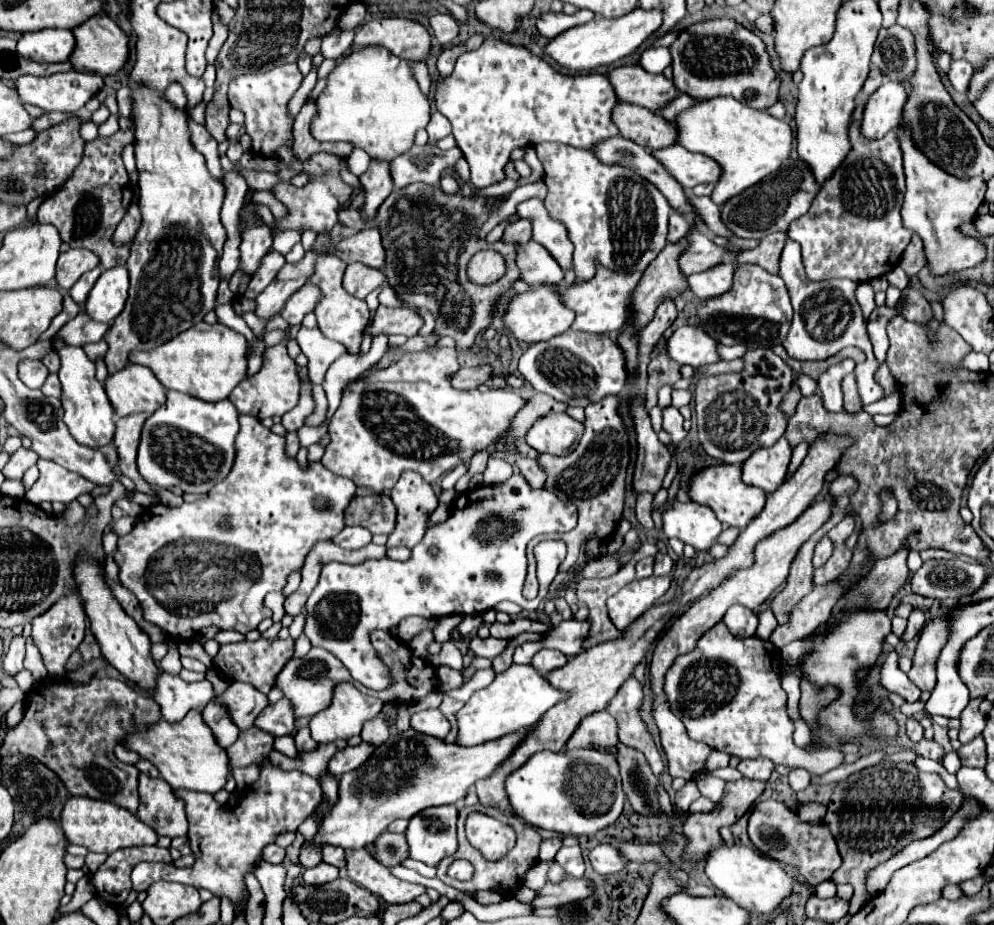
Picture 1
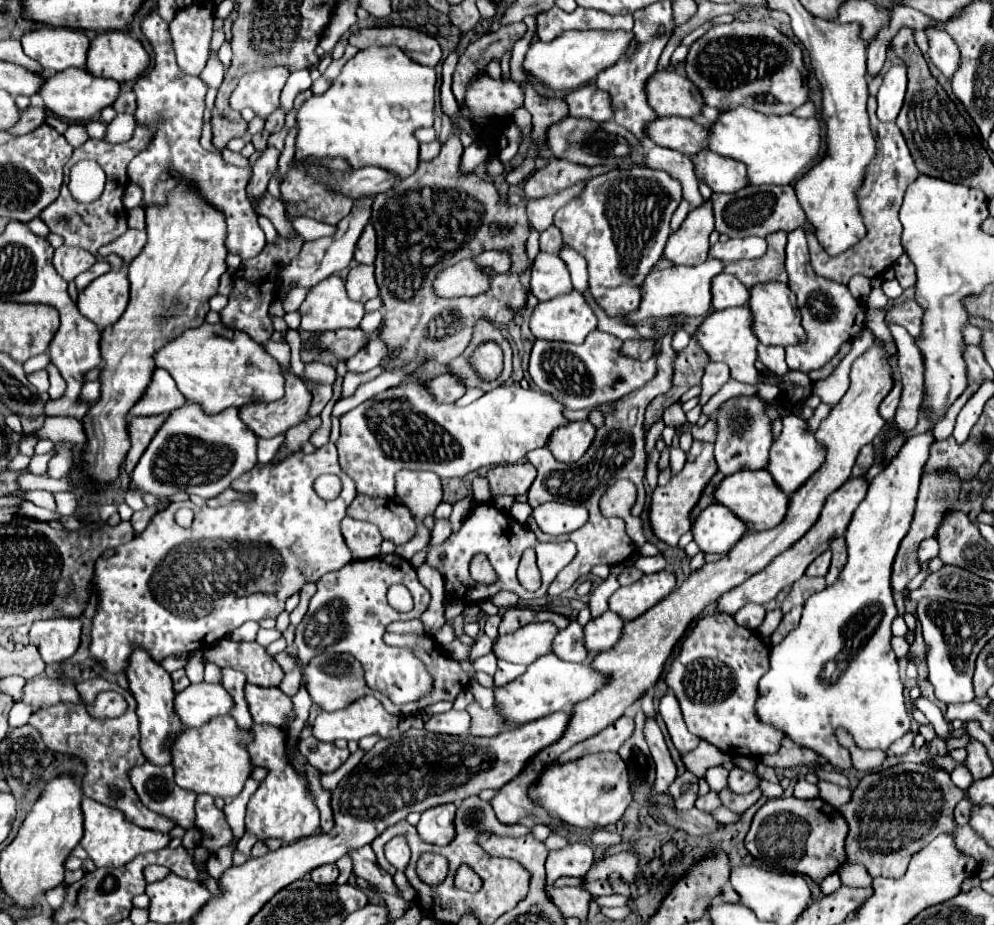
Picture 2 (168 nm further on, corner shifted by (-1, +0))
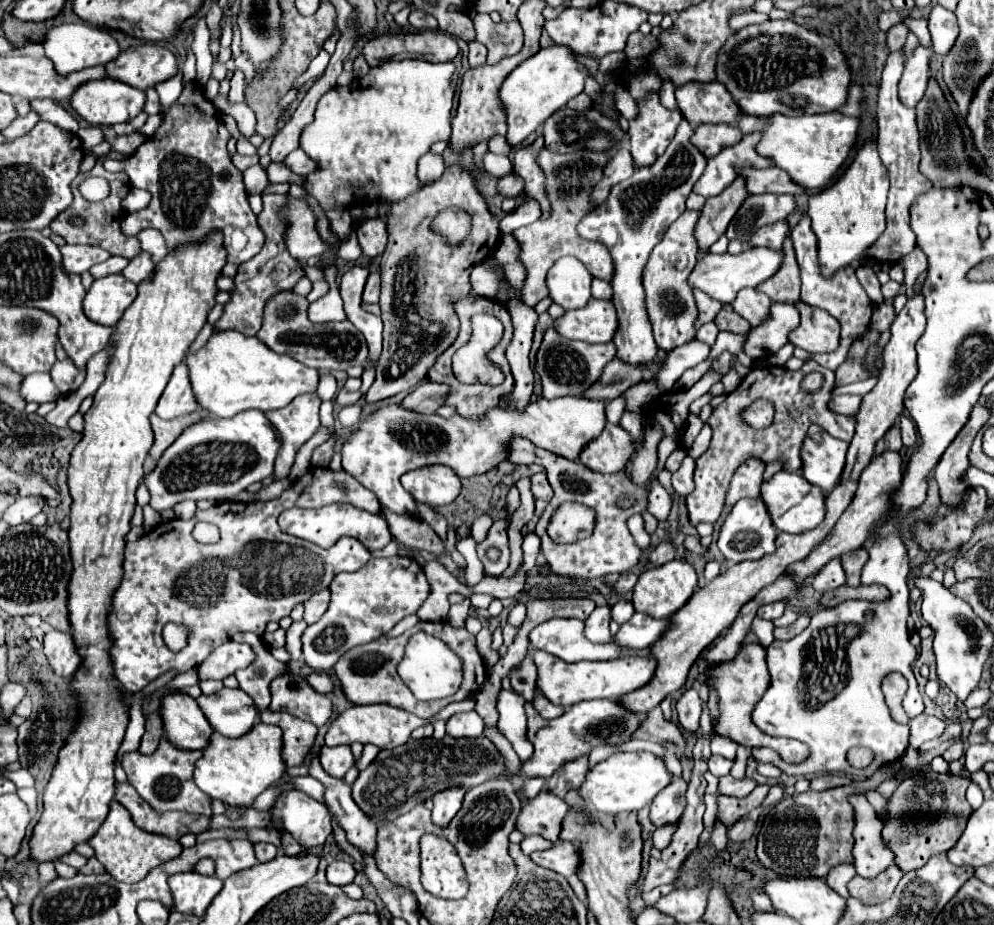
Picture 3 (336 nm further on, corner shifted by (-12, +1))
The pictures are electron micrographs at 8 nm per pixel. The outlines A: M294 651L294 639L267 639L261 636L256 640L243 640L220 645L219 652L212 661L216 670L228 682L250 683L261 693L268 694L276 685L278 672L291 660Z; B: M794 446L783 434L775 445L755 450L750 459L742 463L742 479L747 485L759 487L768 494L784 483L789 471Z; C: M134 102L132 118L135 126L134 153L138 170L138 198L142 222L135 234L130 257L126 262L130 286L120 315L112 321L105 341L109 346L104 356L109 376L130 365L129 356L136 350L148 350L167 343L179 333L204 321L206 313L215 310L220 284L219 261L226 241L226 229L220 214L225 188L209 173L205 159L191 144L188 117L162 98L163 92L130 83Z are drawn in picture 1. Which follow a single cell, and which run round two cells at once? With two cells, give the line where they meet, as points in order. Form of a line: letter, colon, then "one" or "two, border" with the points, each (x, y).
A: one
B: one
C: one

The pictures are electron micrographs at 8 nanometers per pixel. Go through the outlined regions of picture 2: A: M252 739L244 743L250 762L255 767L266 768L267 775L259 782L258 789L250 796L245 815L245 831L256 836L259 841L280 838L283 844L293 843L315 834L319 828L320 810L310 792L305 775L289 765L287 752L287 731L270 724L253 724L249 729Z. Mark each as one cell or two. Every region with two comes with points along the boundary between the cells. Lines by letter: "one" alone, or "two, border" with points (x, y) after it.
A: one

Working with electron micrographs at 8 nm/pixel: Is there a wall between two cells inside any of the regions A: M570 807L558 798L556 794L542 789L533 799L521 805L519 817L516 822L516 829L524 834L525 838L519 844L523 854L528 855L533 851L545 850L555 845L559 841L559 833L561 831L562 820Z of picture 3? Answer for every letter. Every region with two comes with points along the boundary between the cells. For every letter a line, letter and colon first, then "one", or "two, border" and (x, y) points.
A: two, border (525, 837), (530, 834), (538, 834), (551, 845)

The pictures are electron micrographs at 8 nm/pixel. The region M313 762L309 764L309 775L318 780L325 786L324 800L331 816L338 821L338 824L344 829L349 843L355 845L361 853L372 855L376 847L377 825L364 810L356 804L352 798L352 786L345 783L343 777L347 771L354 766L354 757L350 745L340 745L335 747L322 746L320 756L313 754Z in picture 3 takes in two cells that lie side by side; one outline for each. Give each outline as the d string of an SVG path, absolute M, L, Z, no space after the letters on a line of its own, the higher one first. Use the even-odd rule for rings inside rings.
M350 745L322 746L319 757L323 770L332 778L343 779L347 771L354 766Z
M313 754L311 757L313 757L313 762L308 762L310 767L309 775L325 786L324 800L326 801L325 805L328 807L331 816L333 816L344 829L349 843L355 845L361 853L372 855L372 853L374 853L374 847L376 847L378 823L375 823L372 818L369 818L368 814L365 814L364 810L361 810L355 800L353 800L351 785L345 783L343 779L332 778L329 774L326 774L320 764L320 757L318 755Z

